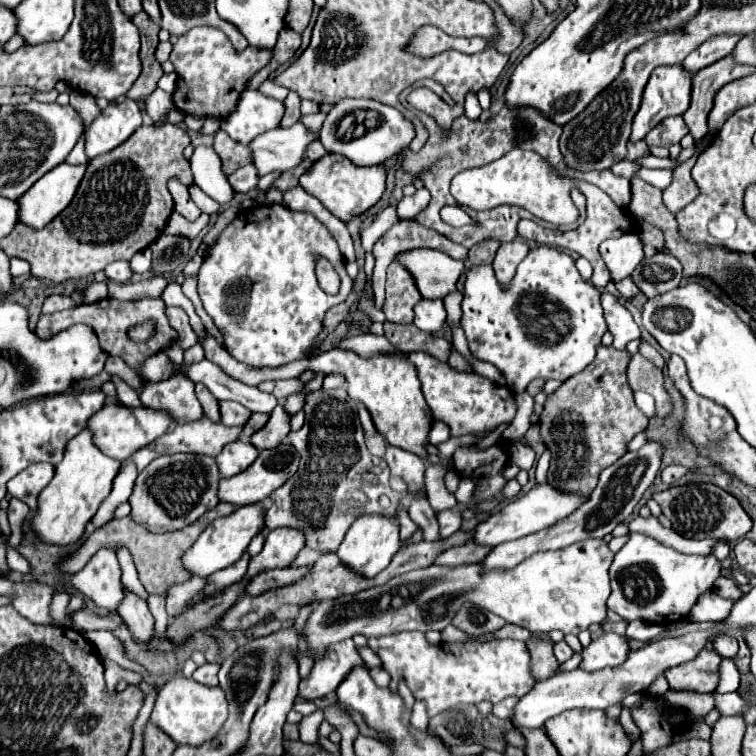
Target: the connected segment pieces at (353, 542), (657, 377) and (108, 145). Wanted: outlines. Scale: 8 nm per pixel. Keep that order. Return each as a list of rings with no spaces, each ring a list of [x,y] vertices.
[[[362,515],[348,529],[348,533],[346,533],[346,537],[338,549],[338,559],[342,561],[342,565],[352,569],[360,577],[372,579],[382,569],[388,567],[388,563],[392,561],[392,555],[400,549],[398,529],[400,529],[400,525],[396,519],[388,519],[384,515]]]
[[[632,355],[630,363],[628,363],[628,383],[630,387],[642,389],[646,393],[650,393],[656,399],[656,415],[658,417],[666,417],[672,409],[670,397],[666,395],[664,387],[662,387],[662,369],[654,367],[650,361],[646,361],[642,355]]]
[[[126,99],[120,105],[108,105],[94,119],[94,123],[86,129],[86,155],[92,159],[96,155],[102,155],[102,153],[112,151],[114,147],[118,147],[120,143],[124,143],[140,125],[142,125],[142,113],[140,113],[140,107],[138,107],[136,101]]]

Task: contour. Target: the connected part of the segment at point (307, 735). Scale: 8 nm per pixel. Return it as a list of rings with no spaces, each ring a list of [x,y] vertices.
[[[318,709],[312,715],[304,717],[300,721],[300,725],[298,725],[300,741],[304,741],[304,743],[318,743],[318,727],[320,727],[322,721],[324,721],[324,711],[322,709]]]

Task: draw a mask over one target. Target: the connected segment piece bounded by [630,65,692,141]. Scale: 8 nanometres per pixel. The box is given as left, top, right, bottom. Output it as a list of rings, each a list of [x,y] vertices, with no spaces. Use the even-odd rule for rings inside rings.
[[[672,65],[672,67],[658,67],[652,75],[650,81],[644,89],[642,95],[642,105],[632,121],[632,135],[630,141],[640,141],[646,137],[646,133],[650,129],[654,129],[662,119],[670,117],[670,115],[682,115],[688,109],[690,103],[690,83],[692,83],[692,75],[686,75],[686,71],[682,71],[680,65]]]

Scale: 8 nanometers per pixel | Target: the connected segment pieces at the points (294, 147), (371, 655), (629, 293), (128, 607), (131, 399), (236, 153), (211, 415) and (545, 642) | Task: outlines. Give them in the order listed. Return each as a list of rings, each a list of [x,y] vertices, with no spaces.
[[[298,121],[288,129],[276,127],[254,137],[248,143],[248,149],[260,175],[266,175],[276,169],[288,171],[296,167],[304,159],[304,149],[312,139],[316,139],[316,135],[308,133],[306,127]]]
[[[356,646],[356,648],[358,649],[360,656],[362,657],[362,659],[364,659],[364,662],[367,664],[366,666],[369,669],[381,666],[381,660],[379,656],[368,646],[365,647]]]
[[[626,277],[626,279],[618,281],[618,283],[616,283],[616,289],[618,289],[618,291],[620,291],[620,295],[622,295],[622,297],[626,297],[626,299],[632,299],[634,295],[638,295],[638,289],[636,289],[636,285],[632,283],[632,279],[630,279],[630,277]]]
[[[122,585],[122,601],[118,603],[118,613],[124,617],[128,629],[134,633],[136,641],[142,643],[146,639],[152,639],[152,627],[154,627],[154,617],[148,611],[148,605],[142,597],[132,593],[126,585]]]
[[[112,377],[112,383],[114,383],[116,389],[118,389],[118,399],[120,399],[122,405],[126,405],[126,407],[142,407],[140,401],[138,401],[138,399],[140,399],[138,393],[136,393],[132,387],[128,387],[122,379]]]
[[[219,129],[214,136],[214,150],[218,154],[222,162],[222,171],[229,176],[244,163],[250,163],[248,159],[248,149],[246,145],[232,140],[229,135]]]
[[[196,383],[196,397],[198,397],[198,401],[202,403],[204,415],[206,415],[212,423],[218,423],[218,421],[220,421],[220,403],[218,403],[218,399],[216,399],[202,383]]]
[[[532,633],[526,647],[530,651],[530,673],[536,681],[544,681],[560,673],[560,663],[554,659],[552,651],[552,639],[546,633]]]

